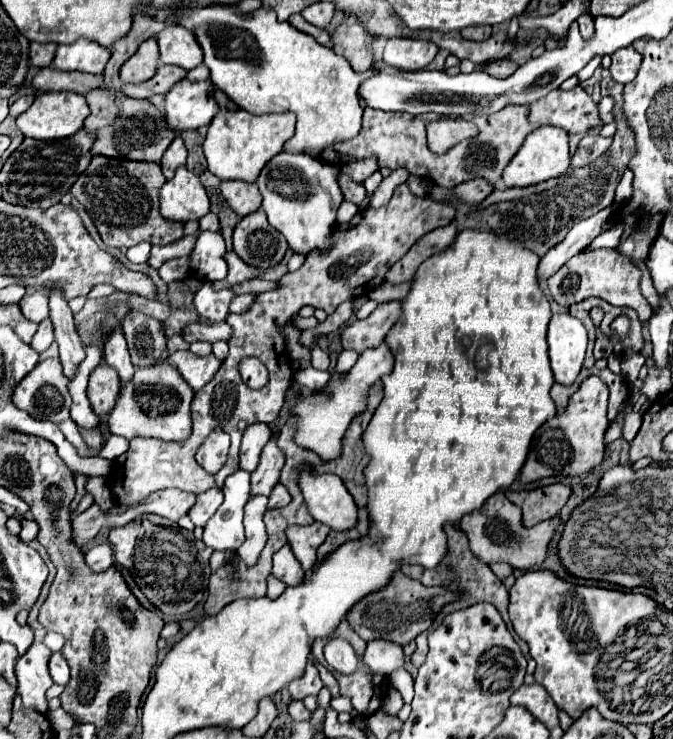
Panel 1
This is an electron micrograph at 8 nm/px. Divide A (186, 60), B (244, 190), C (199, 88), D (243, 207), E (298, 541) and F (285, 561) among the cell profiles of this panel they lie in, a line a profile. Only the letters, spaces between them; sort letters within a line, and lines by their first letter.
A
B D
C
E
F

